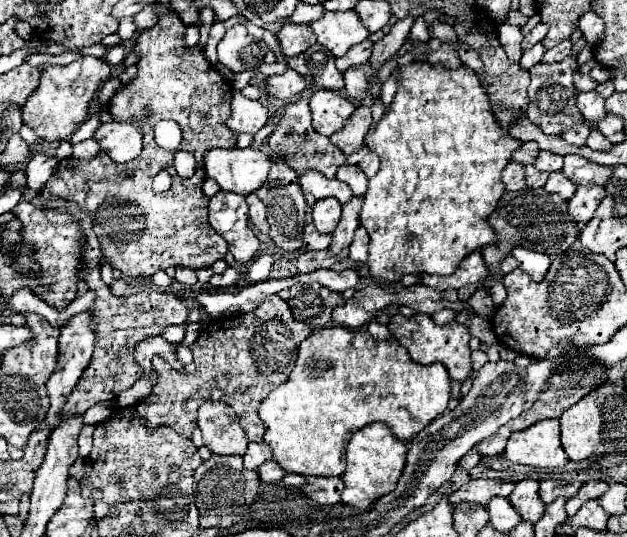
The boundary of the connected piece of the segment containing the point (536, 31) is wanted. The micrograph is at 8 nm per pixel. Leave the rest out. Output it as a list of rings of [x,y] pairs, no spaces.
[[[538,23],[538,25],[524,37],[524,41],[522,41],[522,51],[528,51],[528,49],[534,47],[536,43],[540,43],[542,37],[546,35],[546,31],[548,31],[548,27],[546,27],[544,23]]]

